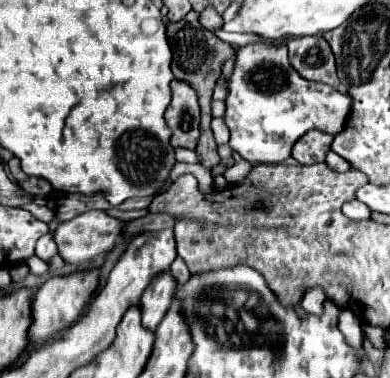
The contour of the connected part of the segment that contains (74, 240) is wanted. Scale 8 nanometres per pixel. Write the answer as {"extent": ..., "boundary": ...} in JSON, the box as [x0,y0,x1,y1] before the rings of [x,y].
{"extent":[53,211,123,263],"boundary":[[[87,211],[75,219],[59,223],[59,227],[53,231],[53,239],[57,243],[57,253],[65,263],[87,263],[89,259],[107,253],[113,249],[115,239],[121,235],[123,221],[109,217],[105,211]]]}

